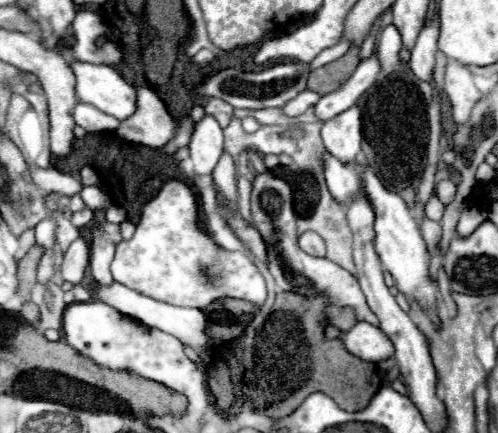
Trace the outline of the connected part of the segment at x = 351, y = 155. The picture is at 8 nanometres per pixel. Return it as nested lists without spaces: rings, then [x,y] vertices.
[[[351,106],[339,116],[327,120],[321,128],[325,148],[343,162],[351,162],[359,156],[363,134],[361,133],[361,110]]]

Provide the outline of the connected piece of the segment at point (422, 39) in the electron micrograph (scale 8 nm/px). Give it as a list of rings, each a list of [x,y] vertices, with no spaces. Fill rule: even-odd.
[[[433,16],[431,26],[425,26],[421,30],[415,48],[411,50],[411,60],[409,60],[411,72],[423,82],[429,82],[435,72],[437,38],[439,38],[439,20]]]

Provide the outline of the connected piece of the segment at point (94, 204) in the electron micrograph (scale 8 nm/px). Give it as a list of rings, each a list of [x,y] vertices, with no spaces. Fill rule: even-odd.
[[[85,186],[85,188],[81,190],[81,198],[83,198],[85,206],[87,206],[89,210],[93,210],[93,212],[97,212],[97,210],[107,210],[107,208],[111,206],[109,196],[107,196],[99,186]]]

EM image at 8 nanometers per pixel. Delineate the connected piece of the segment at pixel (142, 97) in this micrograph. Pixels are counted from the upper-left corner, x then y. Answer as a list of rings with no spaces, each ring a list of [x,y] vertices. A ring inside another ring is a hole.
[[[137,88],[137,110],[115,130],[119,138],[147,148],[163,148],[175,136],[177,124],[159,96],[149,88]]]

